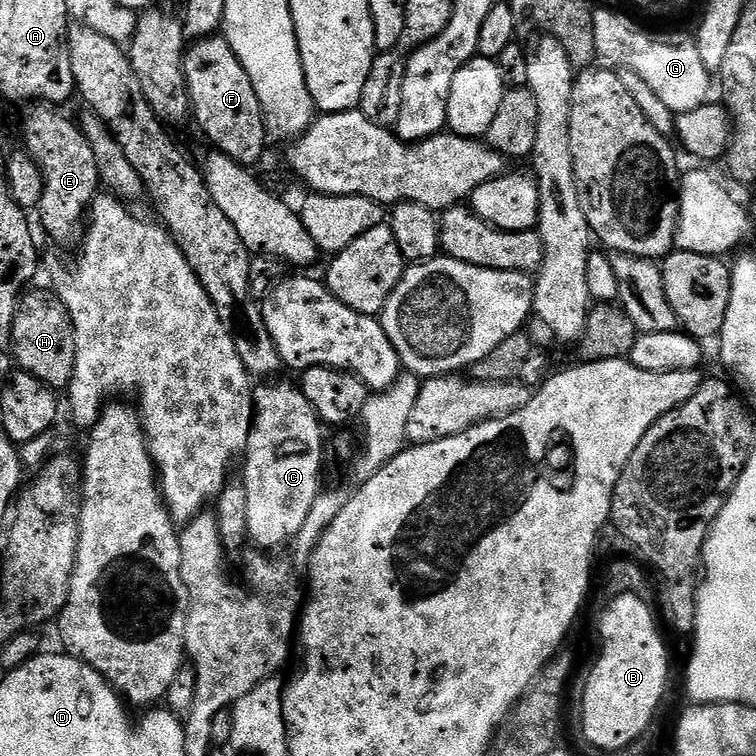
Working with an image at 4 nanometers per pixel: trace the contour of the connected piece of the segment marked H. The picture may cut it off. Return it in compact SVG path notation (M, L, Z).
M33 287L20 298L18 314L14 314L10 352L16 355L21 369L57 390L67 389L76 362L74 326L66 306L55 291Z

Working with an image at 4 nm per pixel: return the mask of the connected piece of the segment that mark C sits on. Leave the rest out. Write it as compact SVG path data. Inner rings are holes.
M264 382L254 392L254 415L248 449L243 454L246 490L246 522L251 541L260 550L280 548L292 542L309 517L314 500L322 491L324 432L314 406L306 402L295 383Z

